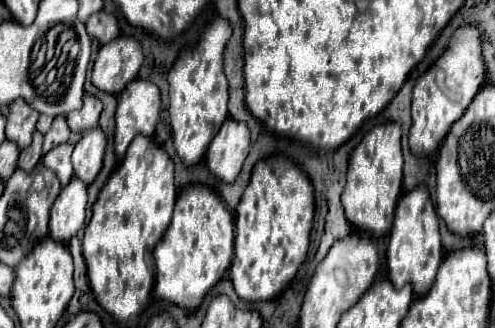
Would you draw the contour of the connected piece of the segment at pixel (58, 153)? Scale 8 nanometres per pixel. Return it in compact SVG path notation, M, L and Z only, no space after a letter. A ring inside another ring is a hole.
M64 142L56 148L52 148L44 158L42 164L46 168L50 168L52 172L56 172L58 180L62 186L66 186L72 180L72 164L70 164L70 156L72 156L74 146L70 142Z

